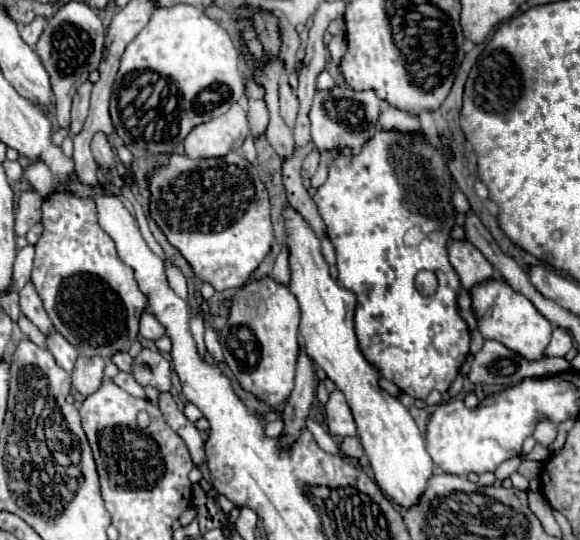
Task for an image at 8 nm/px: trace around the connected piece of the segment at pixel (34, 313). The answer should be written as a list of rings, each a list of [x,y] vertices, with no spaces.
[[[29,281],[21,291],[19,291],[19,305],[21,305],[21,313],[39,327],[41,333],[55,333],[55,327],[51,325],[51,319],[47,317],[45,309],[43,309],[43,301],[35,291],[35,285]]]

